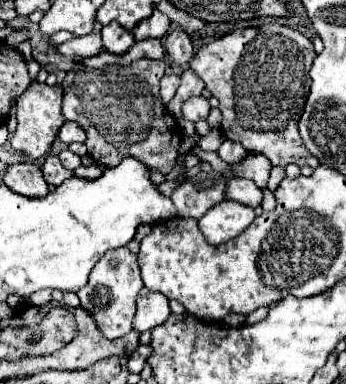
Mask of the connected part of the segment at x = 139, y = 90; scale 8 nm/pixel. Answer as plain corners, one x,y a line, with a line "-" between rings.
143,58
129,66
75,66
67,72
63,80
63,116
75,120
85,130
89,156
97,164
115,166
125,156
135,156
159,172
175,168
183,132
159,100
159,80
165,68
163,60

